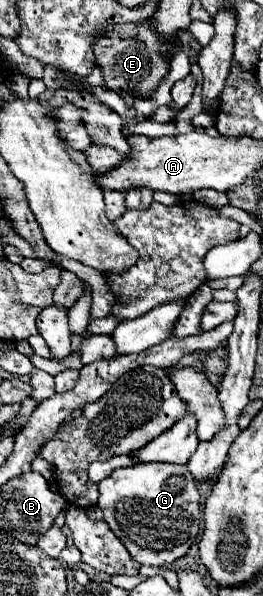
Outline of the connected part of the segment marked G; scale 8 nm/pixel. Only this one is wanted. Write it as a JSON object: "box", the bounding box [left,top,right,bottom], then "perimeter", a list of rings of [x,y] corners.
{"box":[99,463,201,567],"perimeter":[[[139,463],[113,471],[99,485],[99,507],[111,531],[121,539],[131,557],[141,565],[167,567],[187,555],[197,535],[201,537],[201,491],[195,485],[187,465],[175,463]]]}

